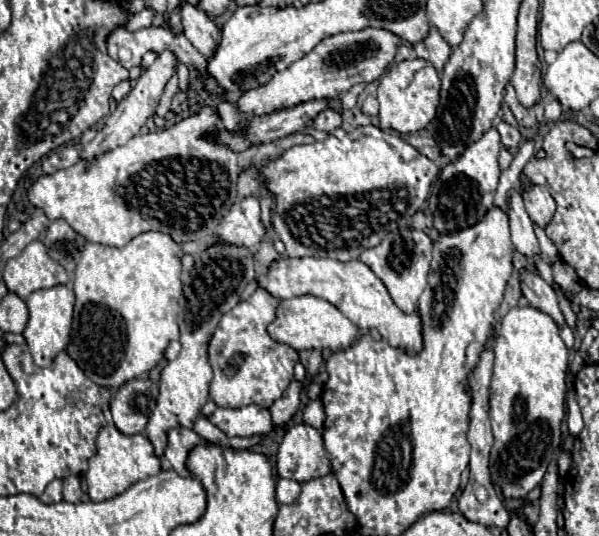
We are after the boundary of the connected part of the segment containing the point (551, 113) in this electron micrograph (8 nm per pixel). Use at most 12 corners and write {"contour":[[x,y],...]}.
{"contour":[[551,99],[545,105],[545,119],[559,121],[561,103]]}

